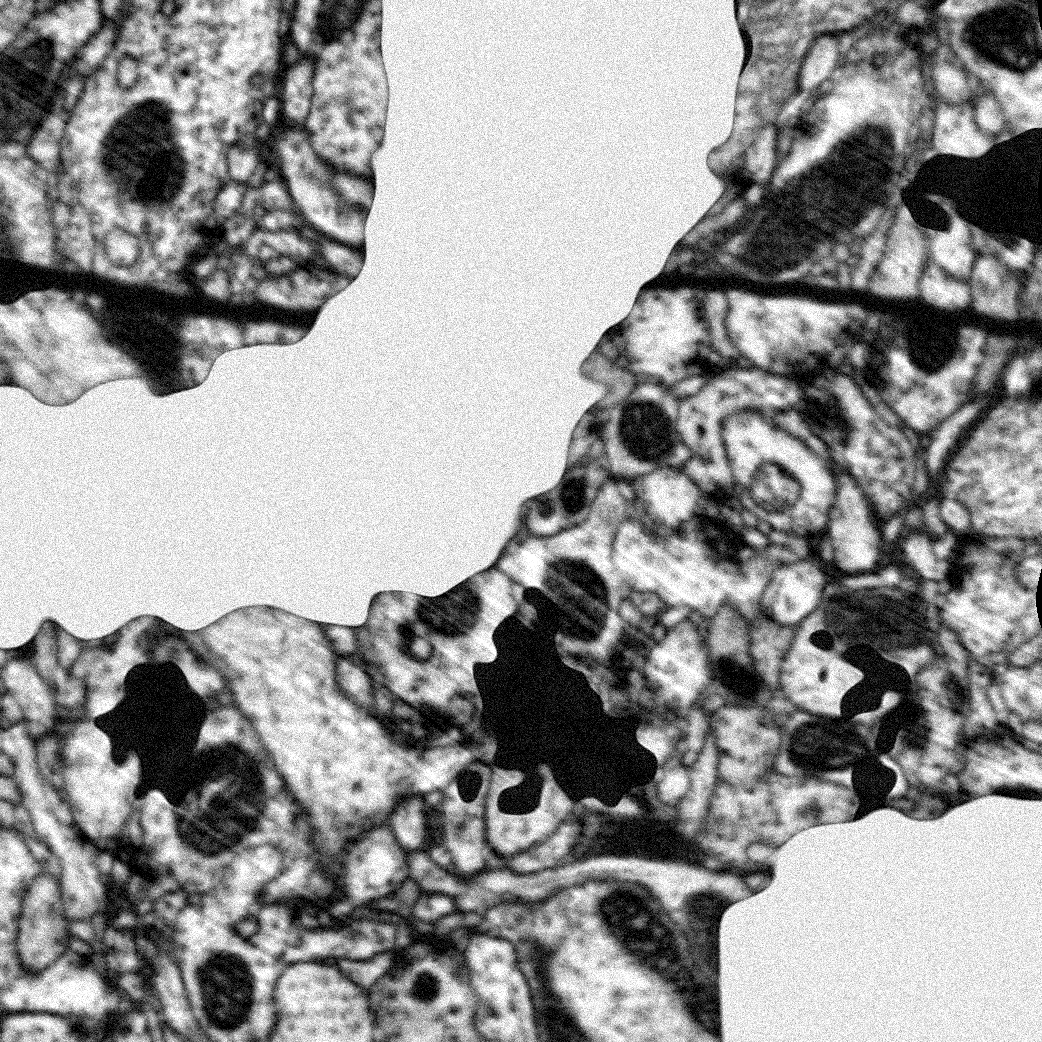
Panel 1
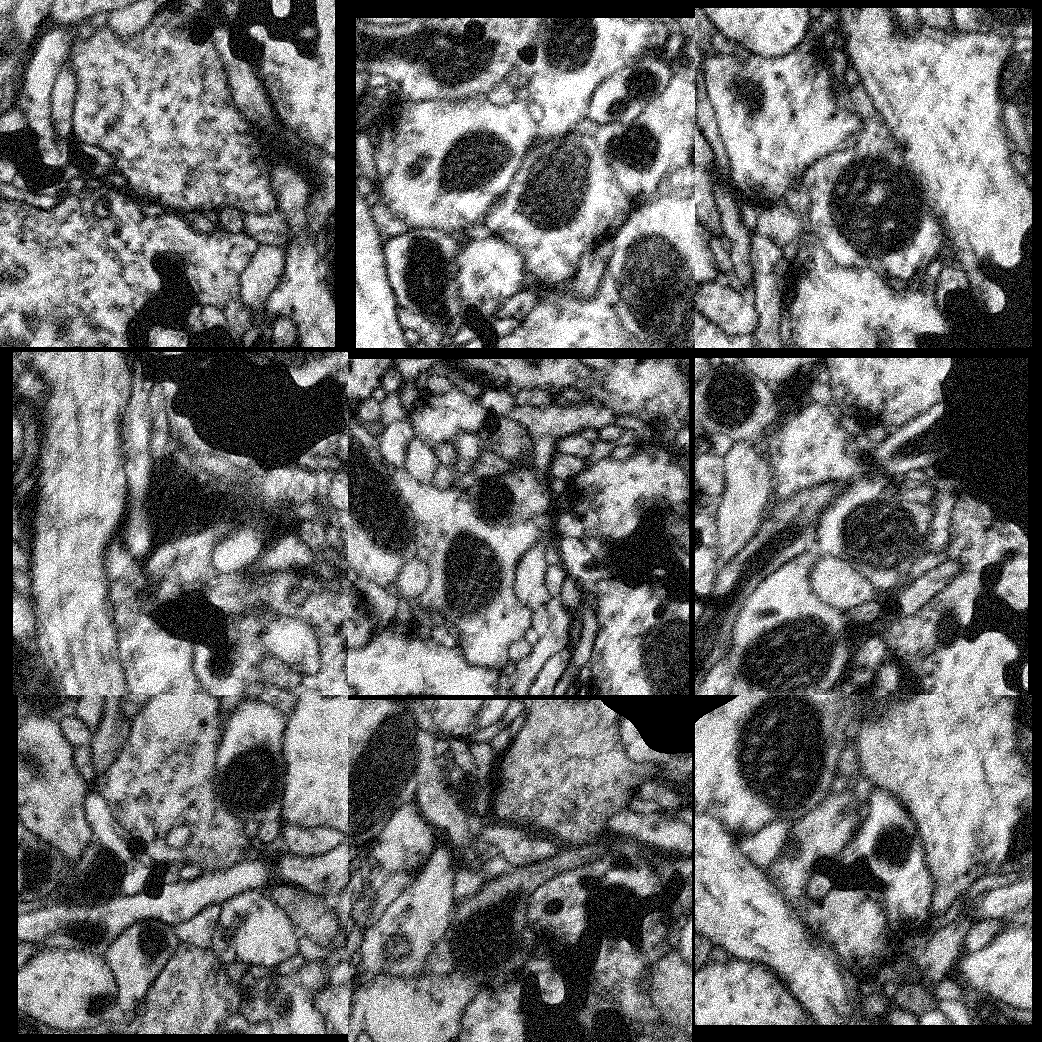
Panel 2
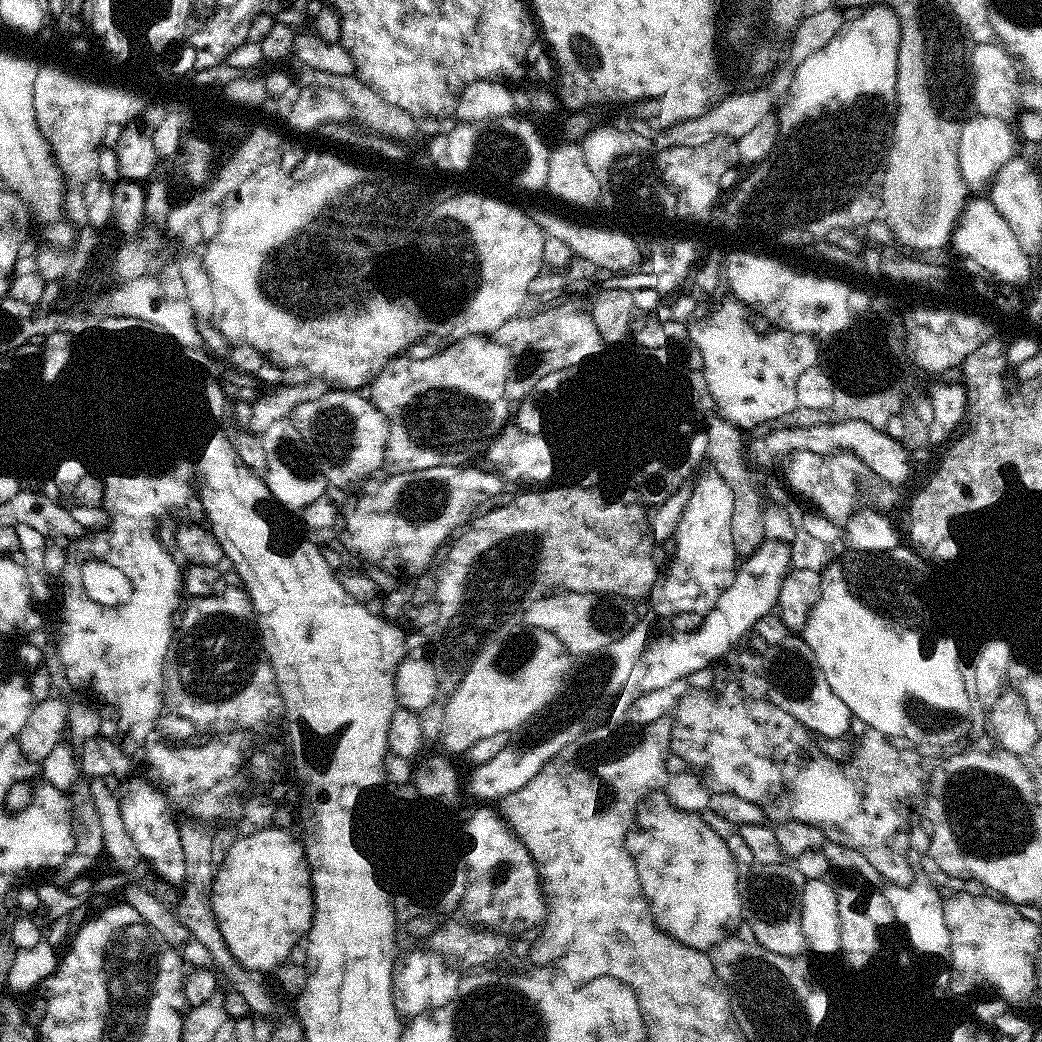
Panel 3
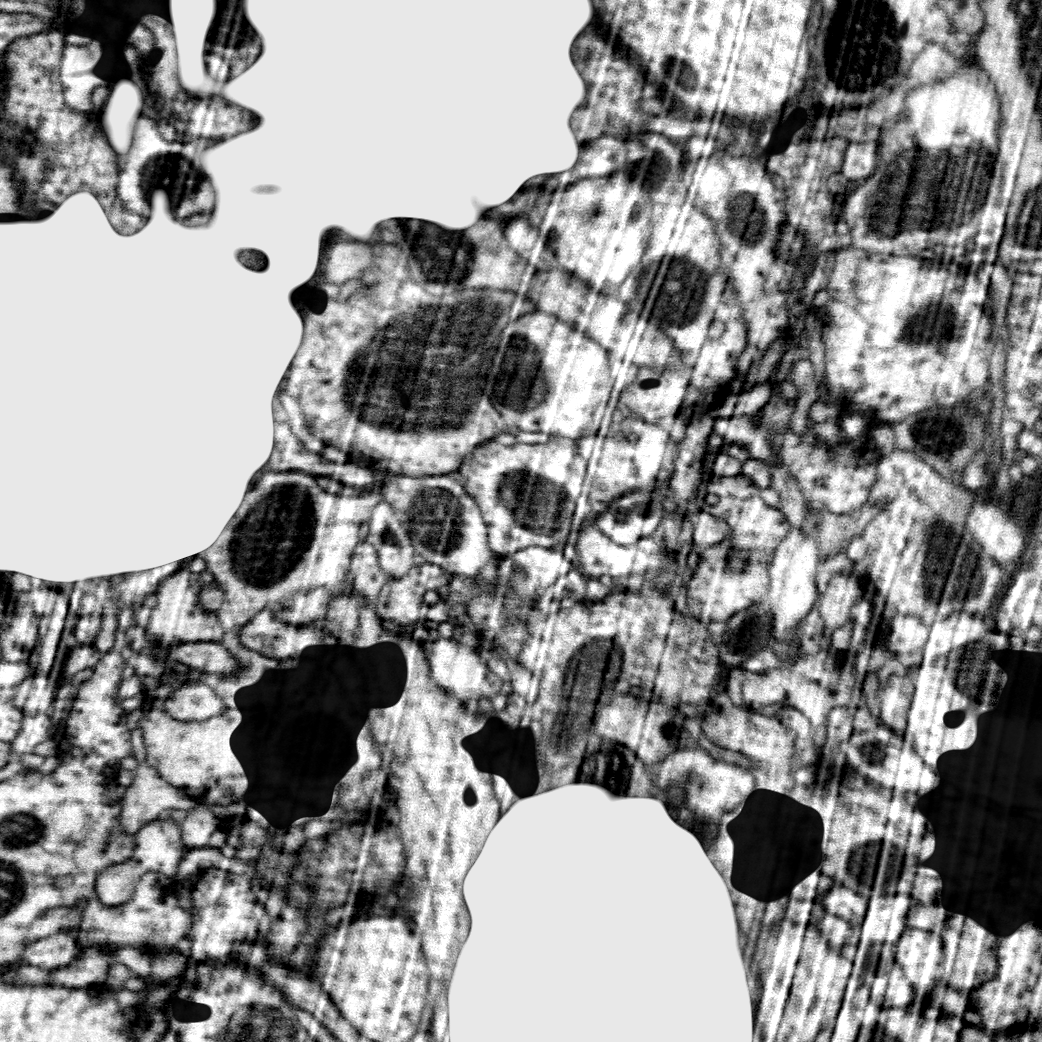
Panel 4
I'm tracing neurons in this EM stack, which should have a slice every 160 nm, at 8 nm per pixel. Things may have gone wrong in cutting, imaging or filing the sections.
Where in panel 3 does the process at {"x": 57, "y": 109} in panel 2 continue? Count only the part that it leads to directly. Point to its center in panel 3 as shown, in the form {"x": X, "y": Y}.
{"x": 332, "y": 58}

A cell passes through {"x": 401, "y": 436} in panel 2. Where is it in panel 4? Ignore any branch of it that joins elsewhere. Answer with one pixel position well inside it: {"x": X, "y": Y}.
{"x": 3, "y": 721}

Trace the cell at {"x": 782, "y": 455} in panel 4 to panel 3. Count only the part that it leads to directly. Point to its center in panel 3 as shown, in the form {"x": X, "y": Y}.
{"x": 749, "y": 375}

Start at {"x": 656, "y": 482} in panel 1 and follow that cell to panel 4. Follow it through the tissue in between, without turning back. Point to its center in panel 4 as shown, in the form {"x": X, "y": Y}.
{"x": 735, "y": 573}

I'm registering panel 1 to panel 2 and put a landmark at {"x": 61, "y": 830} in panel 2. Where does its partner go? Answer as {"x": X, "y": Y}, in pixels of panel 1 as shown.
{"x": 662, "y": 892}

